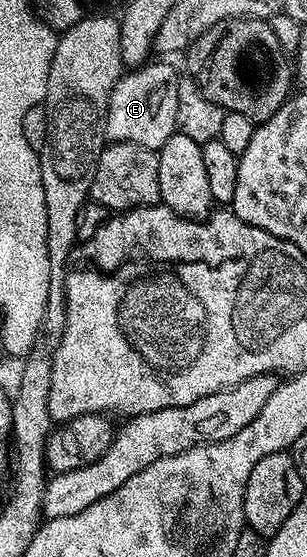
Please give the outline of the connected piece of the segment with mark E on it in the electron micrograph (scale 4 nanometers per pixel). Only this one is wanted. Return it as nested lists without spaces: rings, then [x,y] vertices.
[[[146,63],[126,71],[117,81],[105,115],[105,134],[118,144],[141,144],[144,148],[160,150],[178,131],[177,115],[181,112],[177,72],[169,64]]]

